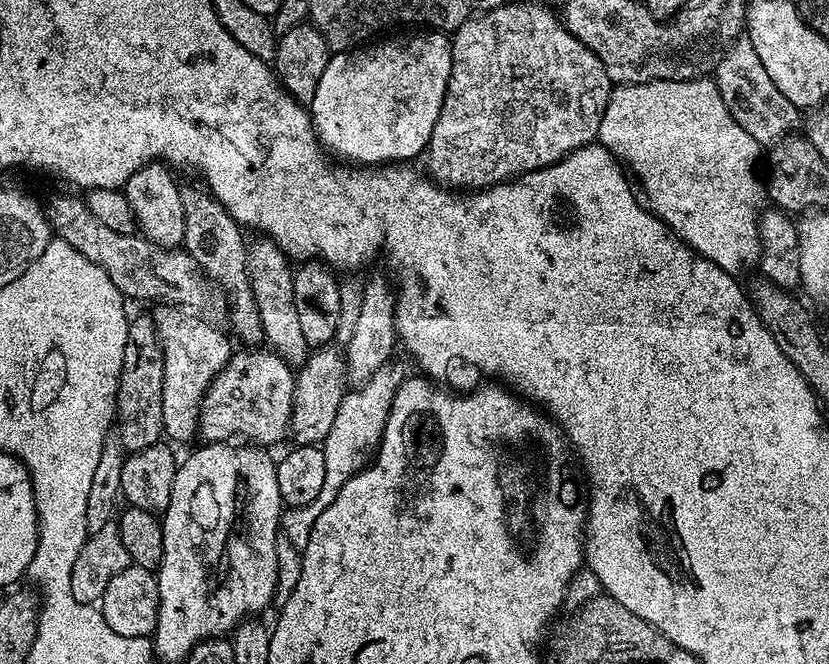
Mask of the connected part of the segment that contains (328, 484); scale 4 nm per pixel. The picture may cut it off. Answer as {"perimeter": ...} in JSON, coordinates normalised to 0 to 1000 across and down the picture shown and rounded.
{"perimeter":[[[472,542],[457,554],[450,568],[439,578],[421,586],[415,592],[414,602],[408,611],[407,625],[390,669],[390,690],[393,694],[393,717],[396,721],[388,732],[388,739],[376,758],[369,762],[344,767],[339,773],[339,800],[341,809],[350,815],[356,825],[366,827],[374,810],[384,779],[394,762],[408,747],[408,739],[421,724],[422,718],[443,703],[446,688],[458,667],[469,630],[470,611],[474,610],[475,595],[484,584],[484,577],[491,571],[492,560],[480,547]]]}

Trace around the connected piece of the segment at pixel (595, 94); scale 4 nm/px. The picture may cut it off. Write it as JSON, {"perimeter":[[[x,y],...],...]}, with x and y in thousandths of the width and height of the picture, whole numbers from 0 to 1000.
{"perimeter":[[[606,3],[590,18],[580,18],[571,24],[559,39],[544,50],[543,59],[545,63],[543,123],[538,130],[538,148],[533,154],[528,184],[524,184],[524,202],[519,202],[519,214],[514,224],[517,253],[515,258],[527,279],[539,280],[545,286],[592,283],[595,277],[606,277],[609,271],[626,268],[633,259],[648,259],[650,253],[671,247],[692,226],[706,223],[708,217],[715,215],[723,206],[726,172],[731,166],[731,154],[736,148],[741,123],[731,111],[723,87],[697,56],[688,51],[679,29],[672,20],[669,24],[659,8]]]}

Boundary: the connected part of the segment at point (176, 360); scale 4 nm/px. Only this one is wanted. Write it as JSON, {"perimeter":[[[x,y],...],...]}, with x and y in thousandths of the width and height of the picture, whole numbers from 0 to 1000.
{"perimeter":[[[193,458],[185,464],[188,465],[182,465],[181,474],[195,521],[195,539],[200,545],[200,557],[195,563],[198,657],[204,664],[235,664],[241,643],[241,613],[246,604],[246,590],[275,548],[282,518],[274,505],[270,508],[265,502],[267,495],[262,489],[251,486],[226,464],[215,464],[211,458]]]}

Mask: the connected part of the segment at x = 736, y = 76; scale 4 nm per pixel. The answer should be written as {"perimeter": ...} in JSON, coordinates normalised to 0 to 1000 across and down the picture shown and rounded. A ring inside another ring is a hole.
{"perimeter":[[[894,57],[869,86],[861,104],[861,119],[866,130],[866,142],[871,142],[871,154],[876,154],[876,166],[919,220],[930,220],[938,215],[943,206],[959,200],[960,193],[966,191],[967,169],[966,164],[959,163],[929,123],[929,111],[924,111],[924,99],[919,99],[919,92],[914,81],[910,81],[910,69],[900,57]]]}

